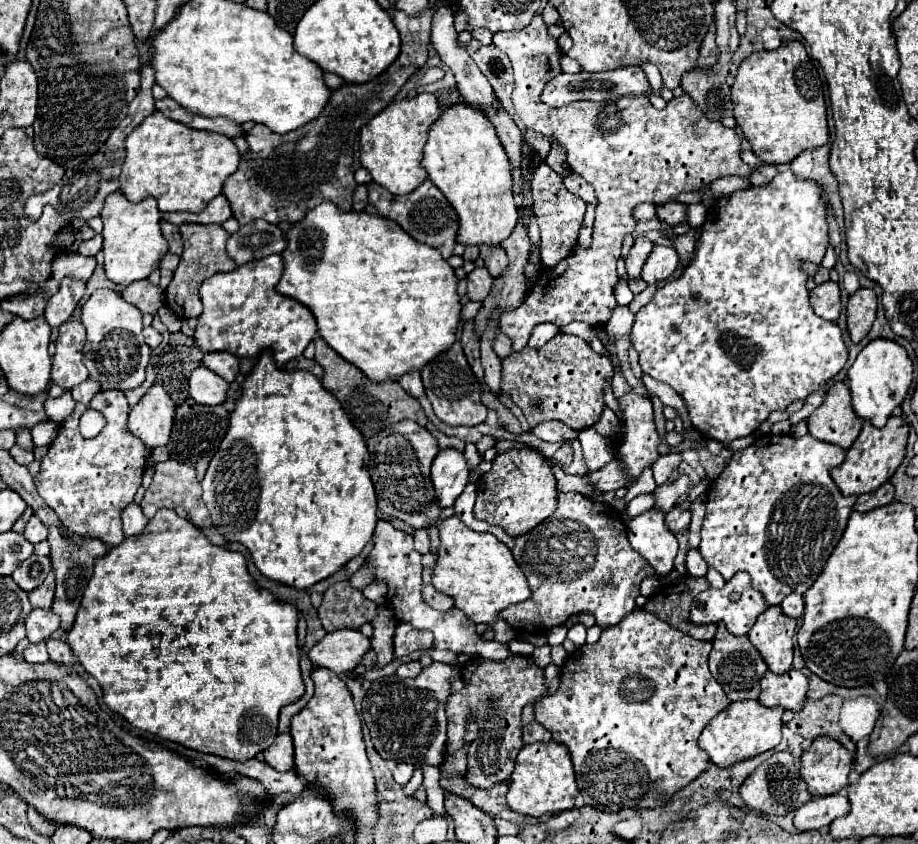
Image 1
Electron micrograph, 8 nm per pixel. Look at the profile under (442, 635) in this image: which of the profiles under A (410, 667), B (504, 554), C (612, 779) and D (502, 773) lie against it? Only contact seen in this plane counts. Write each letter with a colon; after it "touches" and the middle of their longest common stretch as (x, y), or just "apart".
A: apart
B: touches (465, 614)
C: apart
D: touches (489, 658)

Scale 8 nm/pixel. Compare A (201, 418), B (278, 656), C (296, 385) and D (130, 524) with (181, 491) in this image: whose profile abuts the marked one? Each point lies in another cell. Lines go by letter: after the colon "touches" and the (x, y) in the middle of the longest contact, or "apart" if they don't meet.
A: touches (190, 465)
B: touches (161, 508)
C: touches (205, 502)
D: touches (143, 512)

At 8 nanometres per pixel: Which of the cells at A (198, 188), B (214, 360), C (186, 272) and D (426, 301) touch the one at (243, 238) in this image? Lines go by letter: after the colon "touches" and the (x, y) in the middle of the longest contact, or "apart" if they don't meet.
A: apart
B: apart
C: touches (227, 251)
D: touches (285, 245)

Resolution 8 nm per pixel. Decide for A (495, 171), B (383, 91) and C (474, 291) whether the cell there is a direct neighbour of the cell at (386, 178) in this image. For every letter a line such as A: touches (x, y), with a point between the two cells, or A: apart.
A: touches (425, 144)
B: touches (373, 117)
C: apart

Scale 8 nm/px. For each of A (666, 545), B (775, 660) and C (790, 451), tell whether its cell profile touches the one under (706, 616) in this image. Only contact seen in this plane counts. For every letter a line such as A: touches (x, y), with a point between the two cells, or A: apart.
A: apart
B: touches (756, 620)
C: touches (751, 585)

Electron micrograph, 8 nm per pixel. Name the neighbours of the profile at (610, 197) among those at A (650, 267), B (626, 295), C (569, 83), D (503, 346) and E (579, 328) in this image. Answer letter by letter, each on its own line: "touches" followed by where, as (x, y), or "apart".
A: apart
B: touches (614, 294)
C: touches (583, 99)
D: touches (509, 338)
E: touches (579, 321)

